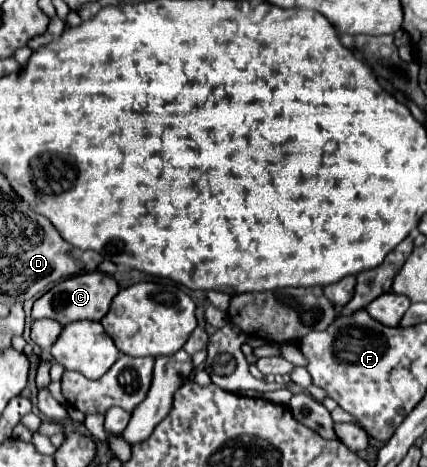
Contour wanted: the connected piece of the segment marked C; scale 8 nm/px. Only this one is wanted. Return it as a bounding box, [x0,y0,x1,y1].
[33,271,119,325]

